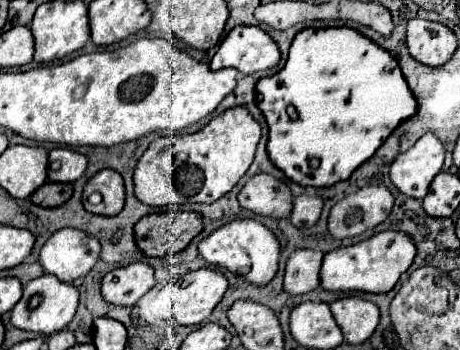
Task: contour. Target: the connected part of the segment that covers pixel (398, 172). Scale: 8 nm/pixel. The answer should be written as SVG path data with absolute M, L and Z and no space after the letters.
M428 132L392 162L390 180L402 194L424 198L430 182L440 174L442 166L444 146L432 132Z

